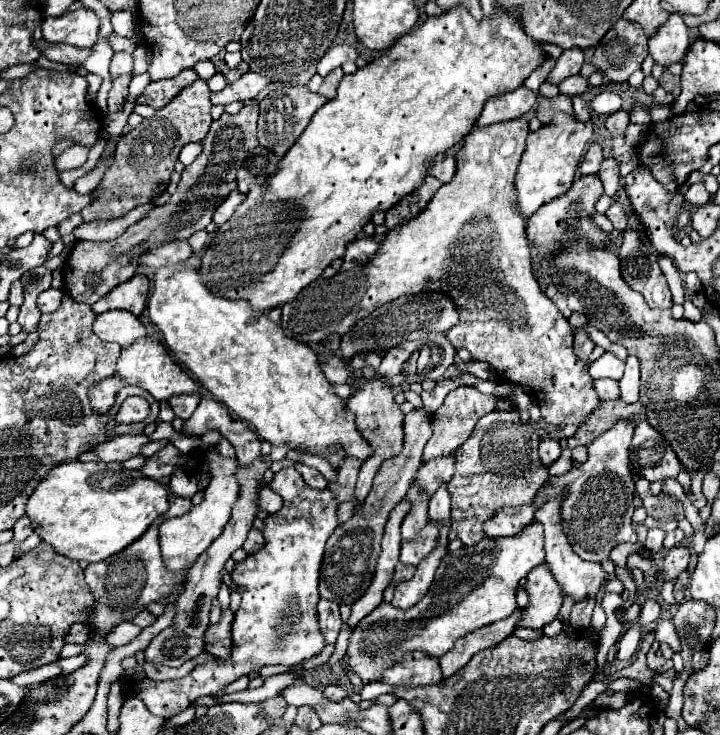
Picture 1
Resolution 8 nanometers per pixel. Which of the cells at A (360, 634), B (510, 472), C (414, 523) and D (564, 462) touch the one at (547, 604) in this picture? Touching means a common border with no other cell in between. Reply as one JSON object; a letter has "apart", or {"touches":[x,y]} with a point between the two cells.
{"A":{"touches":[531,570]},"B":"apart","C":"apart","D":"apart"}

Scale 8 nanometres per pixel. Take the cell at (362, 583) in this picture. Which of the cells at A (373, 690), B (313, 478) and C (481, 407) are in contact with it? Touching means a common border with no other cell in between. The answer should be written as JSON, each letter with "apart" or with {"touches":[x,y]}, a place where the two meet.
{"A":"apart","B":"apart","C":{"touches":[427,440]}}

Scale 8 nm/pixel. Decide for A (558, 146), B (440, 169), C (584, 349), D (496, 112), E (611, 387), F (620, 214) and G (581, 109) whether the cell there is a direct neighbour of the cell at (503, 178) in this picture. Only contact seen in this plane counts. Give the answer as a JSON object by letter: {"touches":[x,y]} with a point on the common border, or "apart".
{"A":{"touches":[514,181]},"B":{"touches":[454,171]},"C":{"touches":[575,354]},"D":{"touches":[497,122]},"E":{"touches":[595,390]},"F":"apart","G":"apart"}

